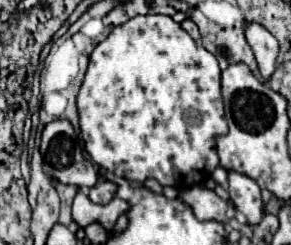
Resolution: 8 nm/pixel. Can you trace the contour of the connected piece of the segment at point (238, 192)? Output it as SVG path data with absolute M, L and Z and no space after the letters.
M230 172L228 174L228 194L232 204L236 206L236 210L240 210L248 224L258 224L264 216L264 208L262 208L262 198L260 198L260 186L238 172Z

